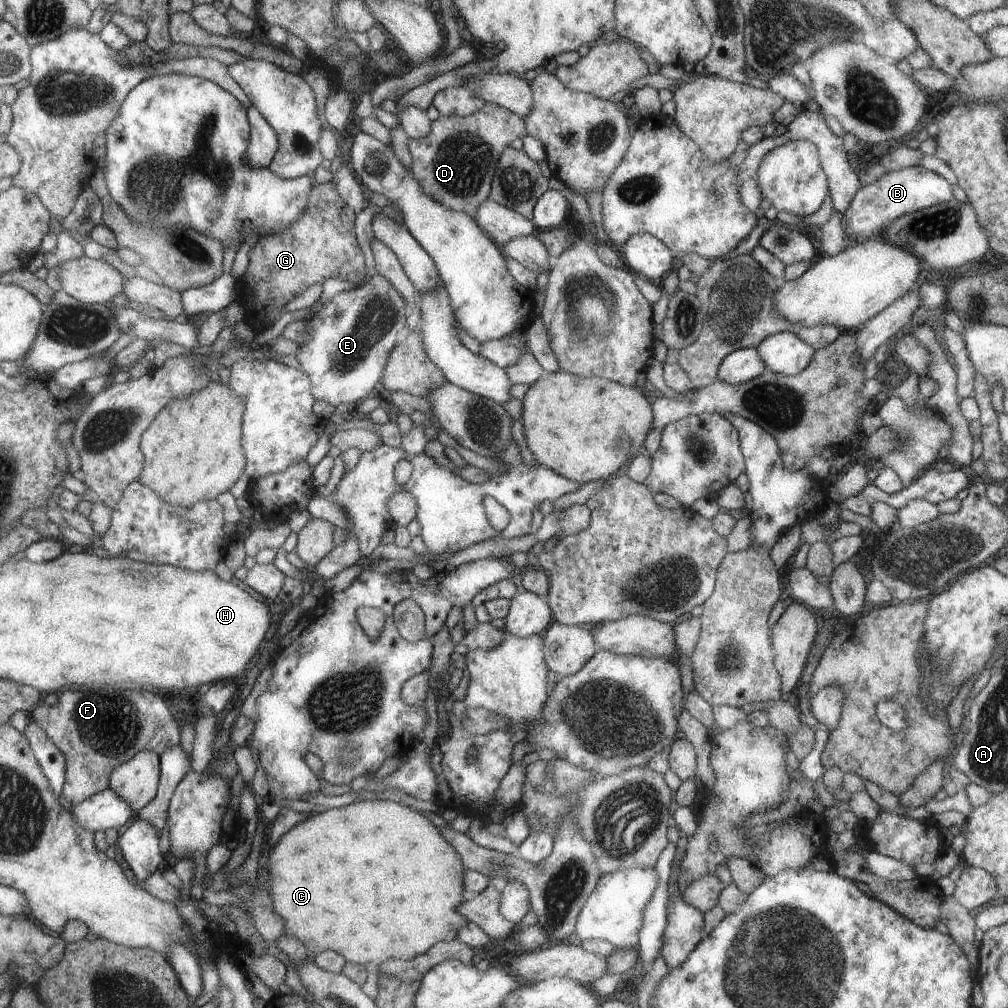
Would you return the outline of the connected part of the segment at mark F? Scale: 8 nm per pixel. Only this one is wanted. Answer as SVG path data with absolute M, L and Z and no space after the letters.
M112 686L93 688L65 688L57 693L58 702L55 705L46 703L36 705L30 713L30 720L41 725L64 753L66 768L63 791L60 796L67 806L74 806L92 795L105 791L109 788L109 776L116 770L118 765L128 762L140 751L154 751L158 756L175 747L180 742L180 728L174 720L168 706L162 702L160 694L152 694L146 690L115 689Z

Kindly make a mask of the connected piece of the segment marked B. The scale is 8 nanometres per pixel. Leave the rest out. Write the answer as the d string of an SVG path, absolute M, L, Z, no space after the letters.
M918 166L888 171L876 182L863 185L856 192L848 210L844 213L848 223L845 235L852 234L855 240L870 239L872 235L883 234L889 224L902 215L933 207L938 203L947 203L952 199L954 195L952 195L950 181L930 169Z

